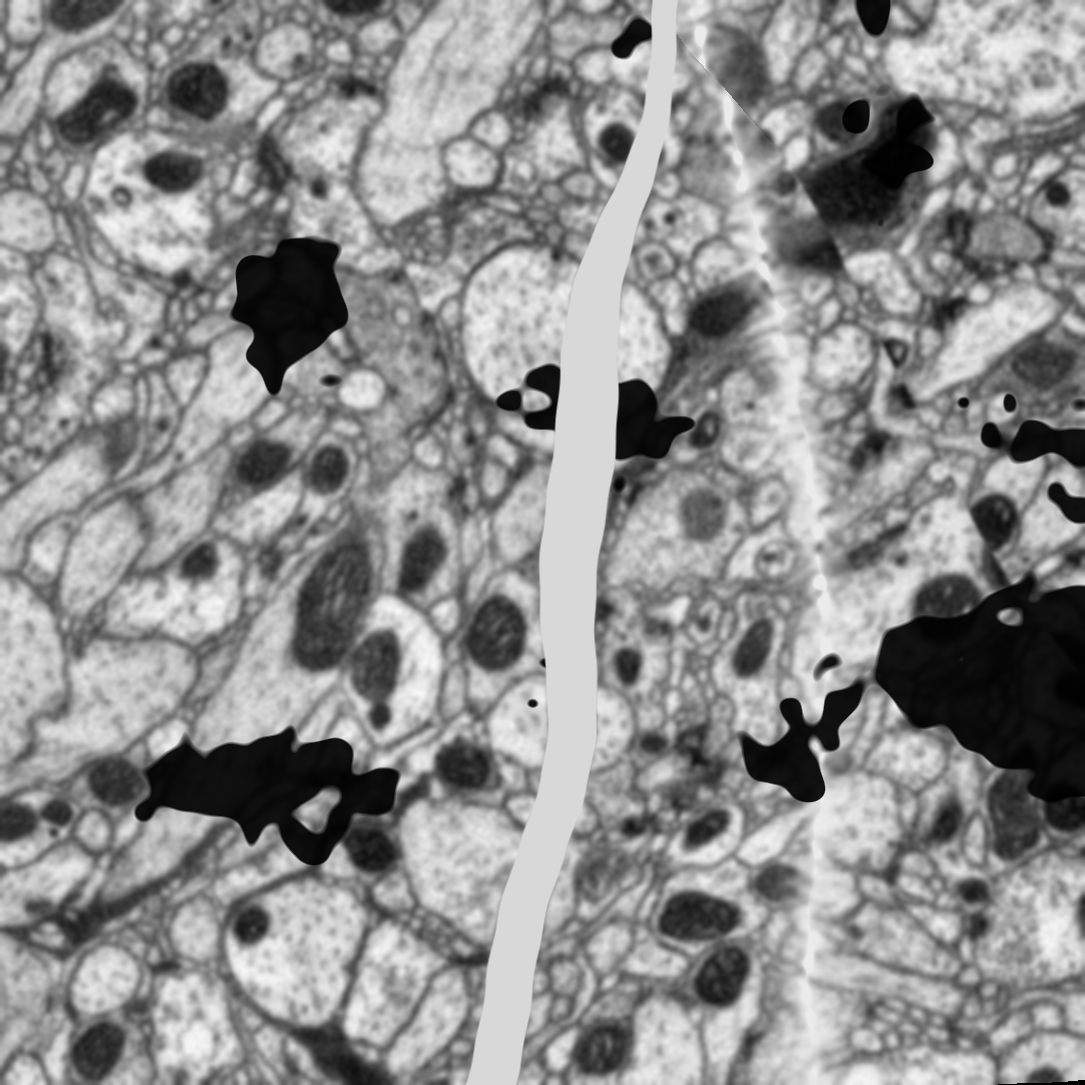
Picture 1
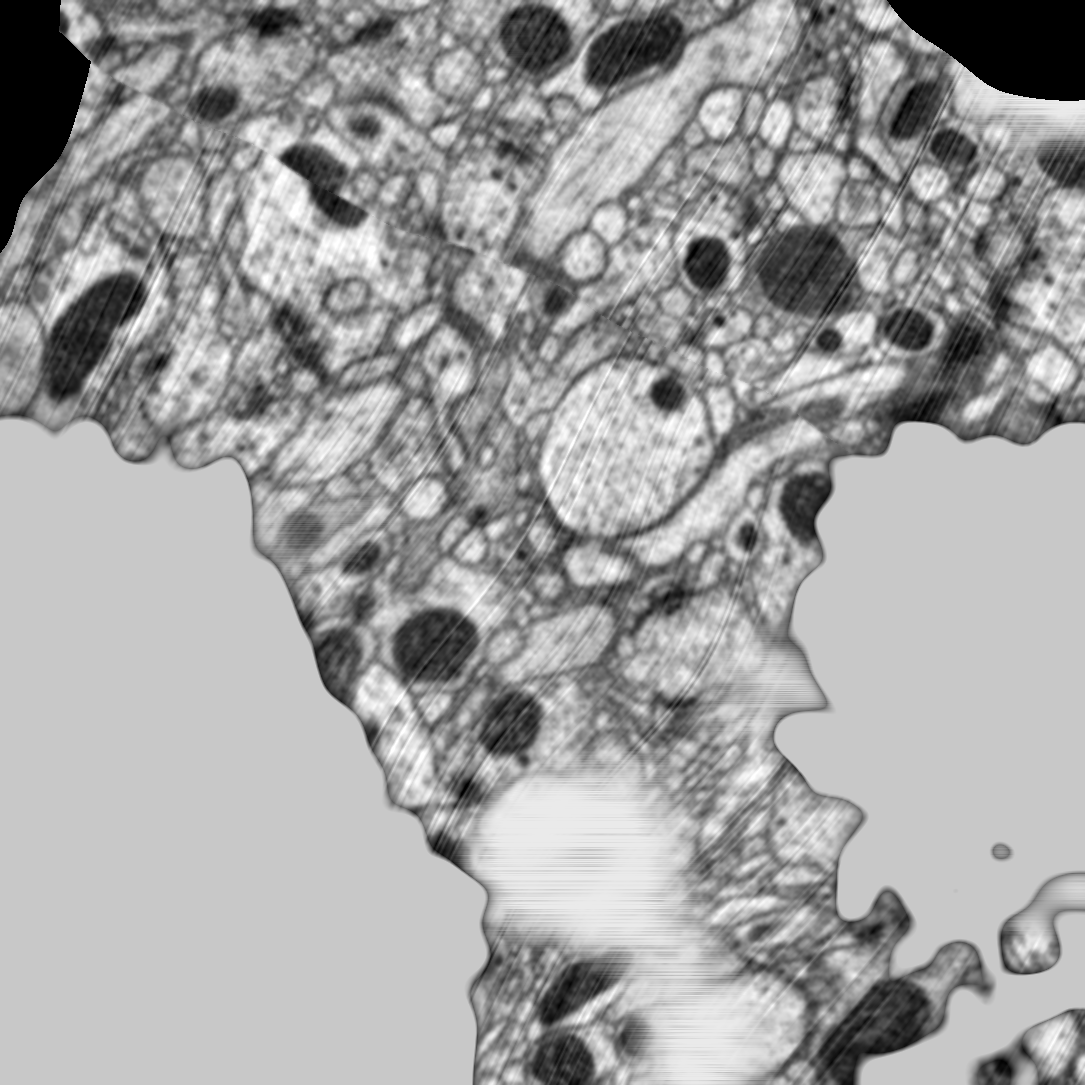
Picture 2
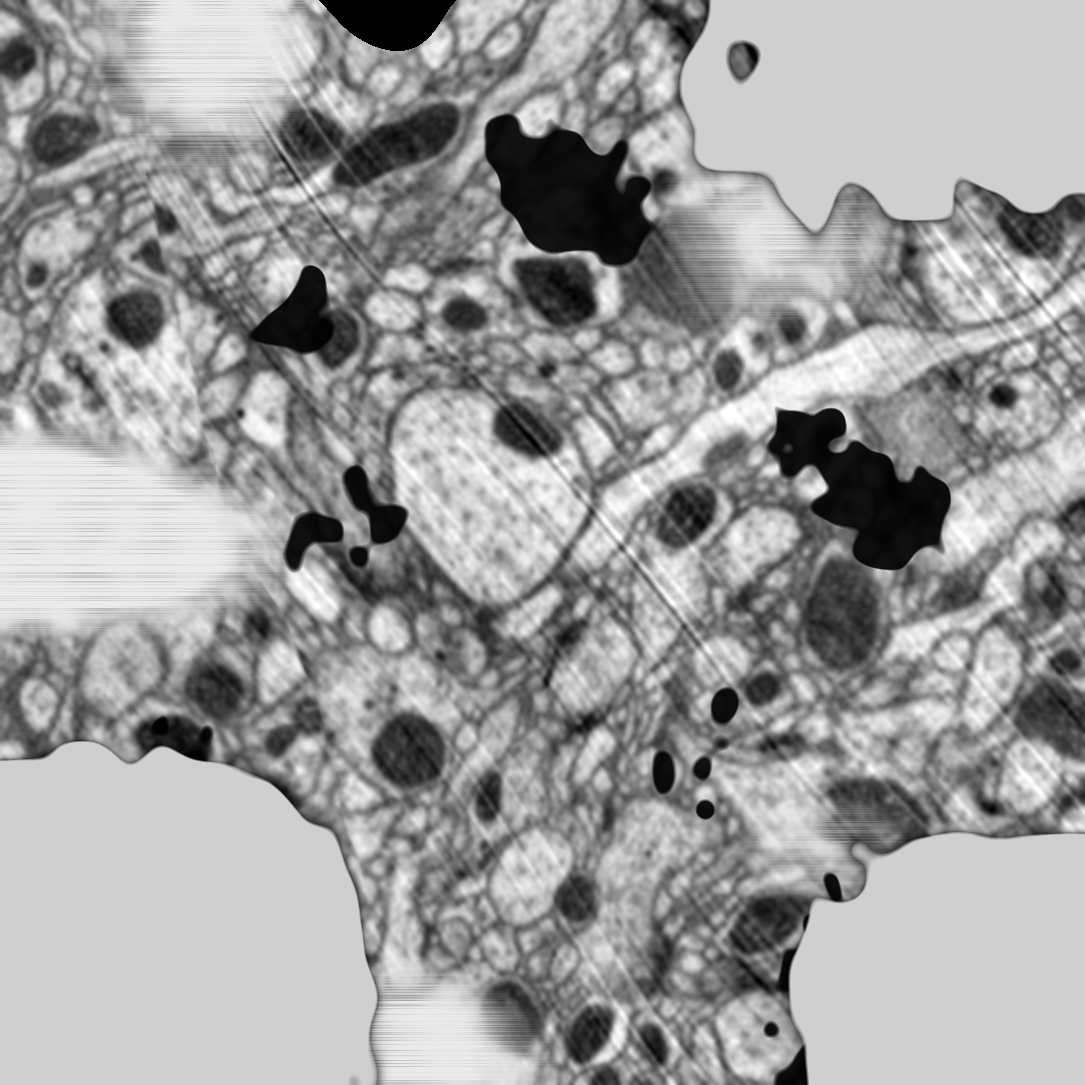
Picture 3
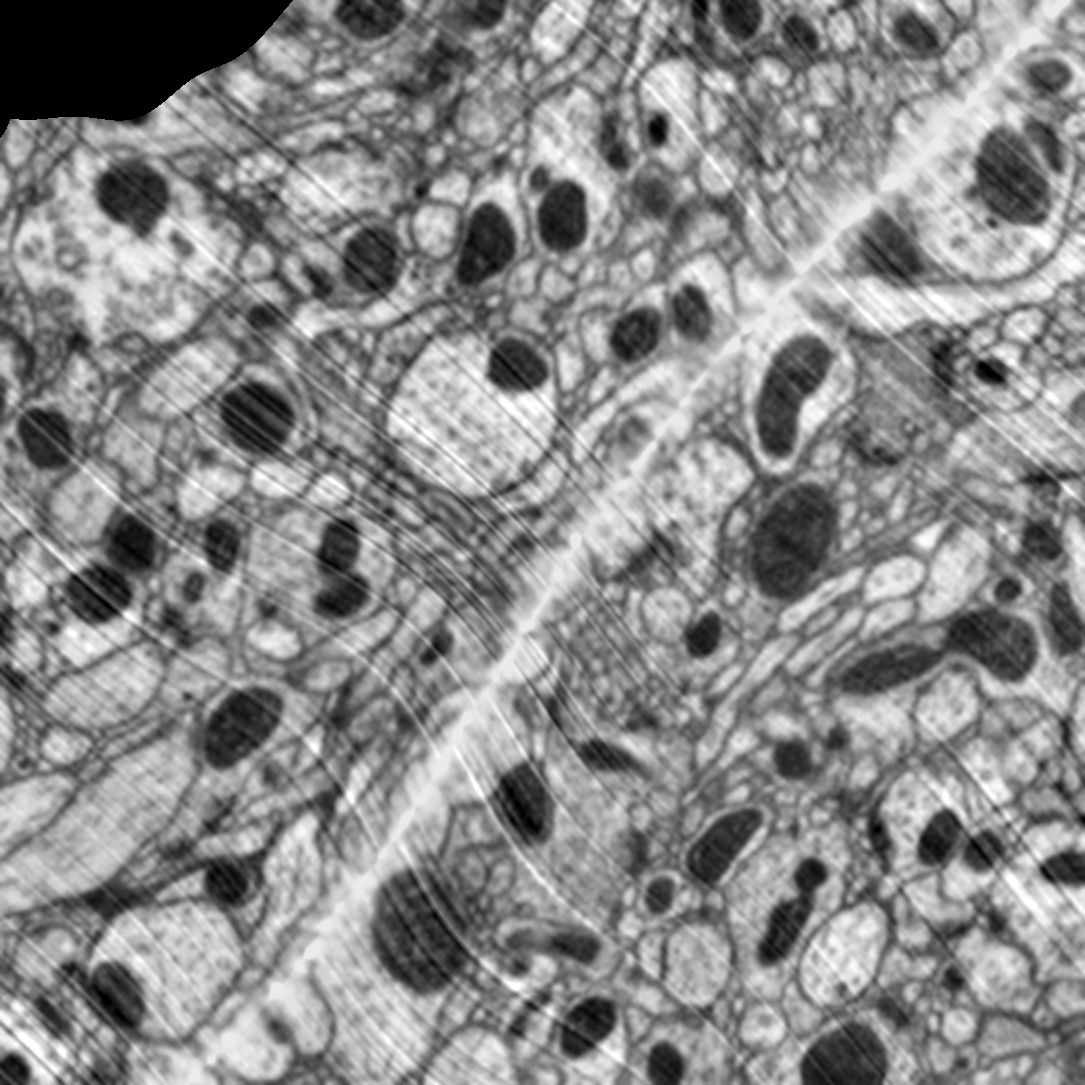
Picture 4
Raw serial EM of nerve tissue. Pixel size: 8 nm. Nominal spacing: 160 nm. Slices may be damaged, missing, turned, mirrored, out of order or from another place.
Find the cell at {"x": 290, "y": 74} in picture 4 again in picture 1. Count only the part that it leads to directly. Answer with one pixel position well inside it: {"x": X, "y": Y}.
{"x": 285, "y": 52}

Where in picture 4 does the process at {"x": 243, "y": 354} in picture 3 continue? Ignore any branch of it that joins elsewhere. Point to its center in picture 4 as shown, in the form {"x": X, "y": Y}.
{"x": 258, "y": 263}

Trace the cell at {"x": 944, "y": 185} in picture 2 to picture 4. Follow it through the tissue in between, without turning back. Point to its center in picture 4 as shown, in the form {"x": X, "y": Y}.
{"x": 772, "y": 70}

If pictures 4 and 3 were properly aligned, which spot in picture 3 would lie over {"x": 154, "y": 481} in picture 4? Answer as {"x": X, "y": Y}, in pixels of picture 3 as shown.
{"x": 231, "y": 640}

